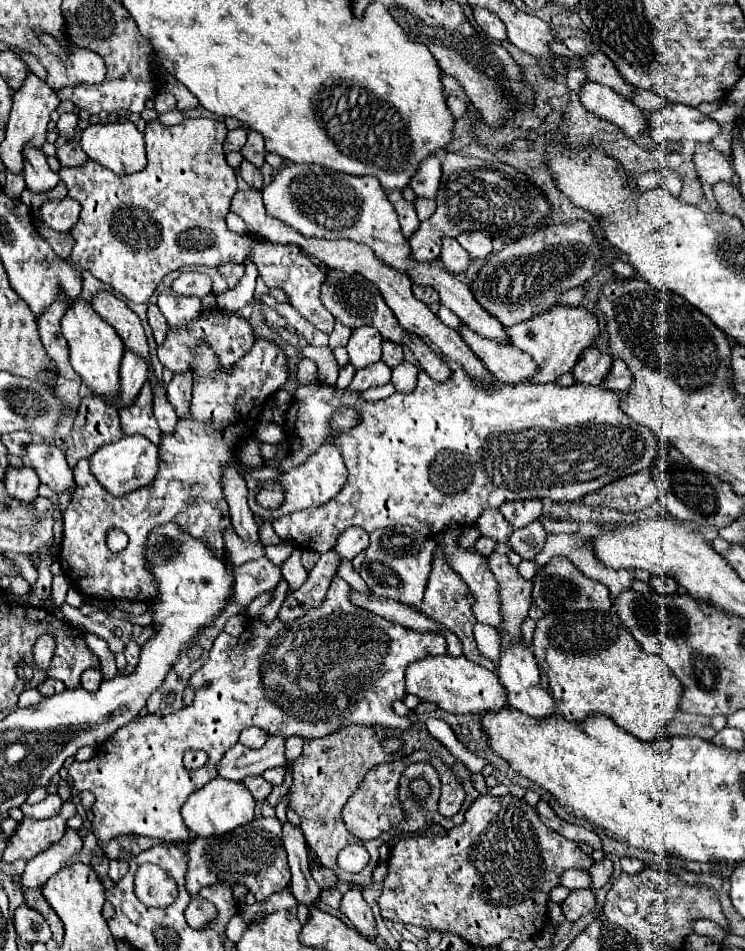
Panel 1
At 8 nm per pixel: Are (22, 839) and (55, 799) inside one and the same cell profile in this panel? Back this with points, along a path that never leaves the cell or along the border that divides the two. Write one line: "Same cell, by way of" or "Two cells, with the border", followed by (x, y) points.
Two cells, with the border (25, 816), (33, 817), (35, 820), (55, 817), (60, 813), (64, 802)

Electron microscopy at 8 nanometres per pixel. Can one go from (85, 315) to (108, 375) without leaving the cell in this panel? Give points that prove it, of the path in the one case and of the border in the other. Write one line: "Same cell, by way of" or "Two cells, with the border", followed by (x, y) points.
Same cell, by way of (110, 373)

